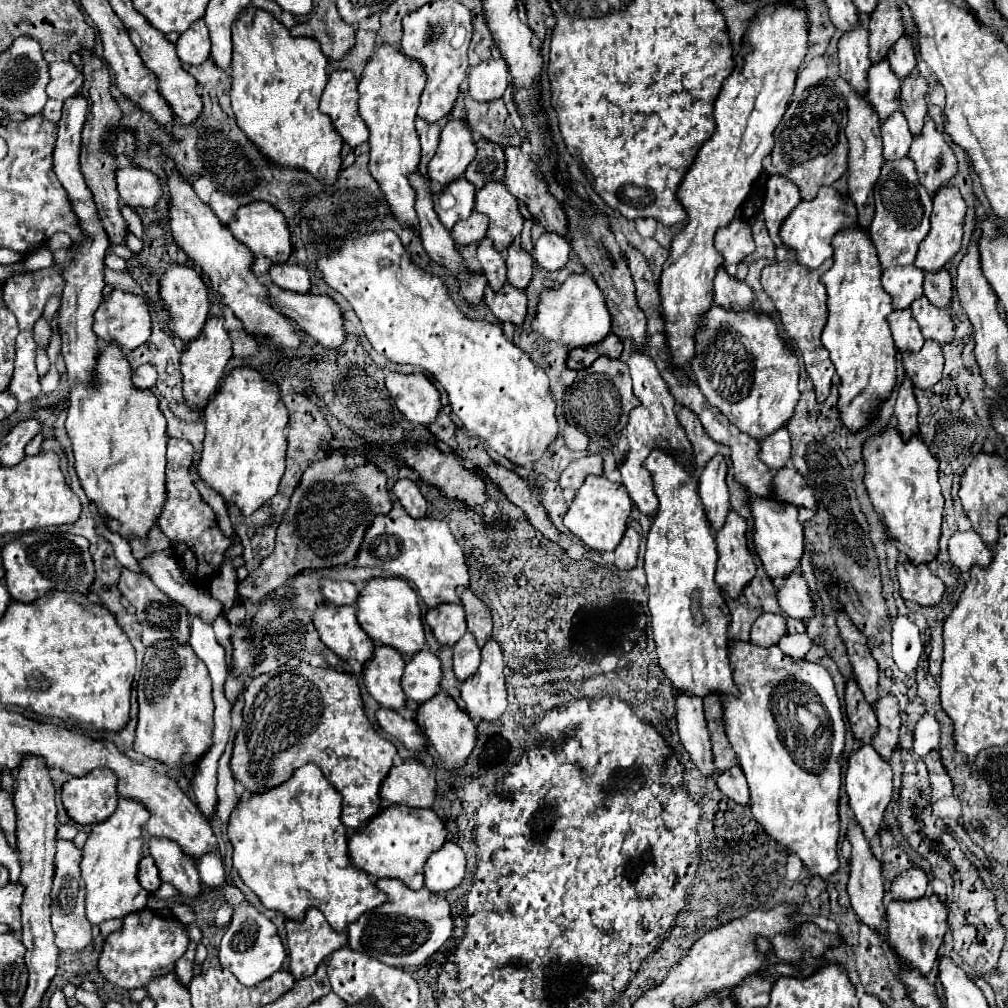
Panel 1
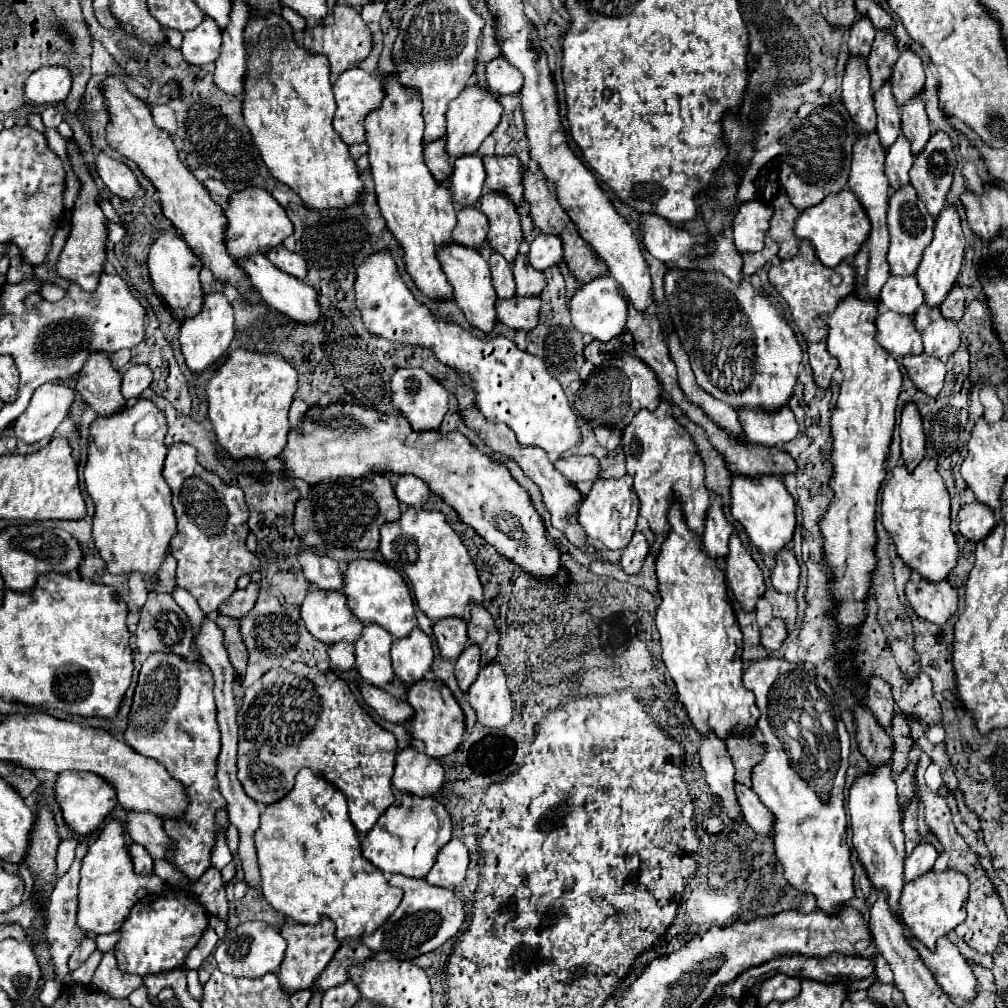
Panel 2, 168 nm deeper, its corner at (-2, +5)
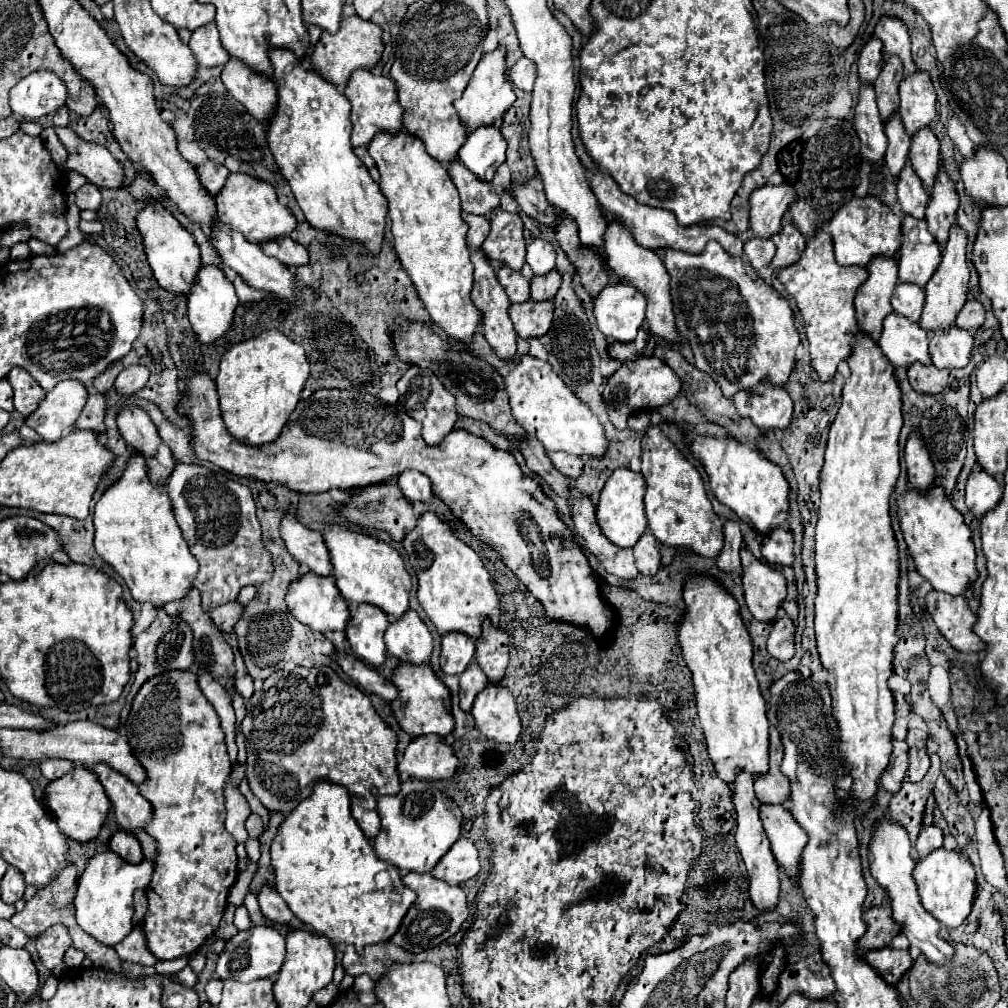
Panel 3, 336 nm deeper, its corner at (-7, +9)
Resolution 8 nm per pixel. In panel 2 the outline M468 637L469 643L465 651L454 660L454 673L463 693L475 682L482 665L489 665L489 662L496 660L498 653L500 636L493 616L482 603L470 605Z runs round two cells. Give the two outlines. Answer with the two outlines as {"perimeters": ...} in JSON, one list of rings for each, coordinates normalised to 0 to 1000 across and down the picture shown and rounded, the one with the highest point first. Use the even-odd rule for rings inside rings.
{"perimeters":[[[[478,598],[466,600],[464,632],[465,638],[475,641],[477,660],[485,660],[485,657],[492,655],[496,631],[489,611]]],[[[464,638],[461,646],[450,655],[450,668],[459,688],[462,688],[465,681],[471,677],[477,663],[475,641]]]]}

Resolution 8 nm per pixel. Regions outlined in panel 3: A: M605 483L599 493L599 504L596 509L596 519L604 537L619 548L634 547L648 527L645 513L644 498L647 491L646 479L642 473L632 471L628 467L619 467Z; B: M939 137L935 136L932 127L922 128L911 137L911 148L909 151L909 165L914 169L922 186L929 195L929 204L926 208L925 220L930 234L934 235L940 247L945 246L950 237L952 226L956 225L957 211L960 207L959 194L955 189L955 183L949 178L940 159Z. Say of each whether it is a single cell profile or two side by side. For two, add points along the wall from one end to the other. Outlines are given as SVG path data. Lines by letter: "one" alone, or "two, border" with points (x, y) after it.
A: one
B: two, border (941, 166), (937, 171), (930, 195)

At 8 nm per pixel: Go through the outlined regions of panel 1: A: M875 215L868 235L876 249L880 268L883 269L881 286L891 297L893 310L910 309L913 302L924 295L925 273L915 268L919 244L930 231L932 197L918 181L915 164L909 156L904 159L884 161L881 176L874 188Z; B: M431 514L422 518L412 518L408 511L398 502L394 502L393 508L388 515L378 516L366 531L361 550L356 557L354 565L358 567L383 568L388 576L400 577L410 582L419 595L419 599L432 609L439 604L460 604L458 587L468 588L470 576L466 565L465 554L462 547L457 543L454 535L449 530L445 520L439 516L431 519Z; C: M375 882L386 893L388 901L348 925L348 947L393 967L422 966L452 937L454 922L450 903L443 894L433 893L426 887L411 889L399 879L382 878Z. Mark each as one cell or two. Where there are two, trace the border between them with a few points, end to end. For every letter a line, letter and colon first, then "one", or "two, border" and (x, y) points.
A: two, border (913, 264), (889, 266), (883, 270)
B: one
C: one

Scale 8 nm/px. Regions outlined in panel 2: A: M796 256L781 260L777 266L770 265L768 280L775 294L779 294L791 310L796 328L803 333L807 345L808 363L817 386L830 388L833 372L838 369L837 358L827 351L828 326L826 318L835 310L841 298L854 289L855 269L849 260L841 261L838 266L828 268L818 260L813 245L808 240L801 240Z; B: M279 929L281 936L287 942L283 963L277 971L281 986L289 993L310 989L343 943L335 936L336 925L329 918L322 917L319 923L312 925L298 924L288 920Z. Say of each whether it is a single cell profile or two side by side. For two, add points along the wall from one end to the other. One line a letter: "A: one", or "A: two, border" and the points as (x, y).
A: one
B: one

